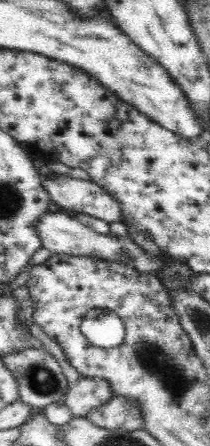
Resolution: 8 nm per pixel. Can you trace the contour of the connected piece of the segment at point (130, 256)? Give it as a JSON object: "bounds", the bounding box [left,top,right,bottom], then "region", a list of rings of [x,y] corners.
{"bounds":[37,211,161,275],"region":[[[65,211],[45,213],[39,223],[37,223],[37,234],[41,238],[41,245],[45,249],[57,254],[74,255],[75,257],[92,257],[93,259],[108,259],[109,261],[118,261],[135,268],[141,273],[148,273],[149,275],[159,275],[161,264],[147,254],[143,248],[137,246],[131,236],[117,237],[109,234],[99,234],[91,228],[79,222],[73,214]]]}

